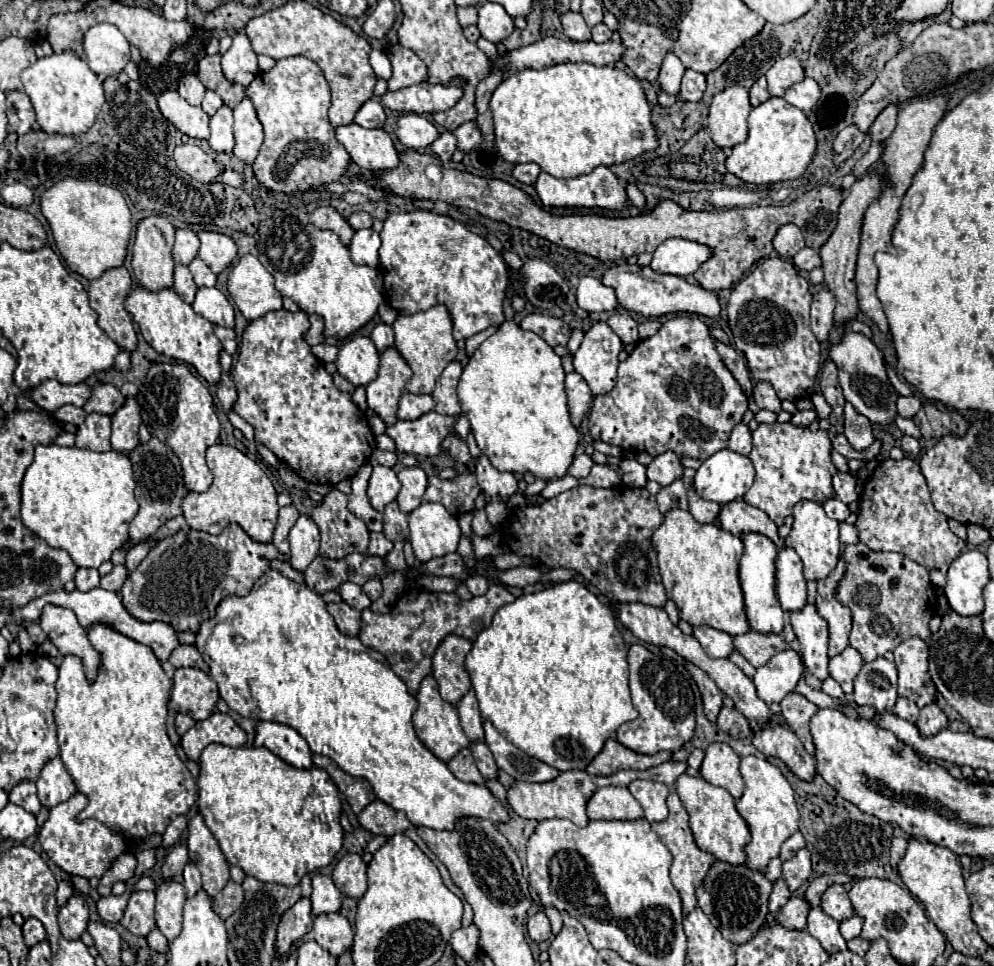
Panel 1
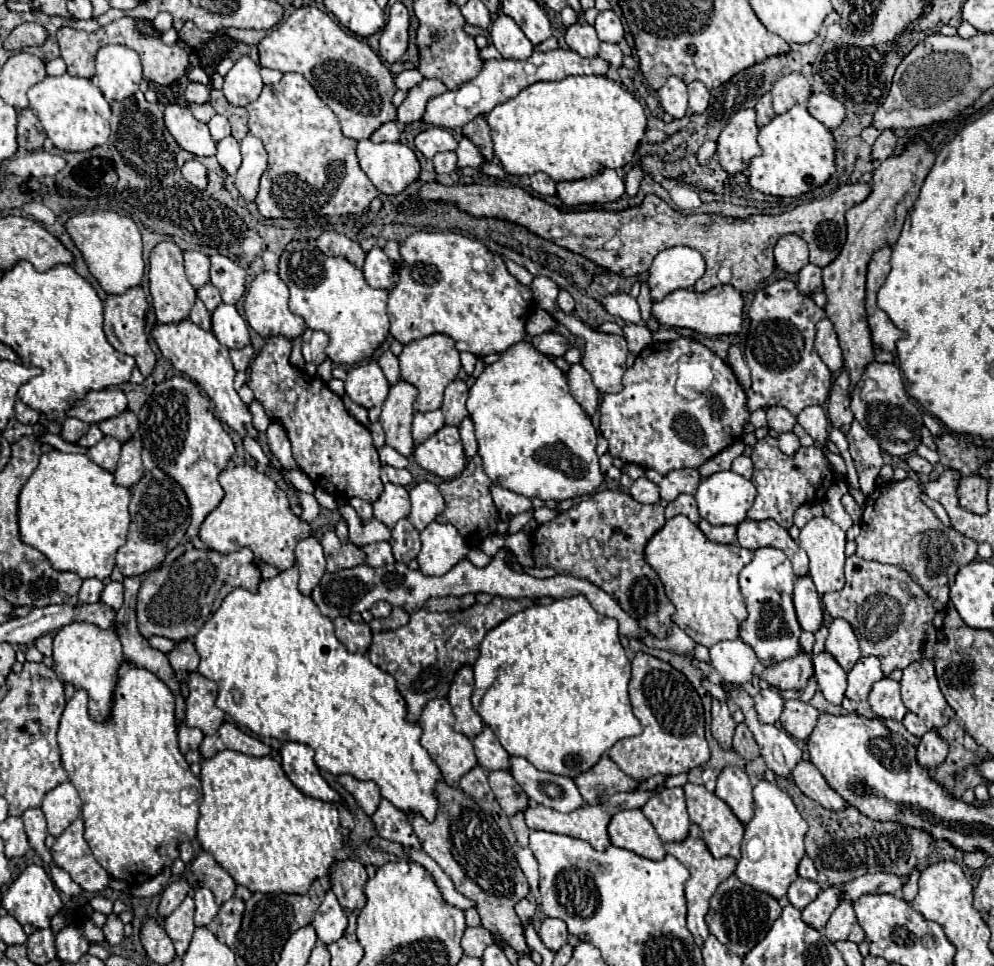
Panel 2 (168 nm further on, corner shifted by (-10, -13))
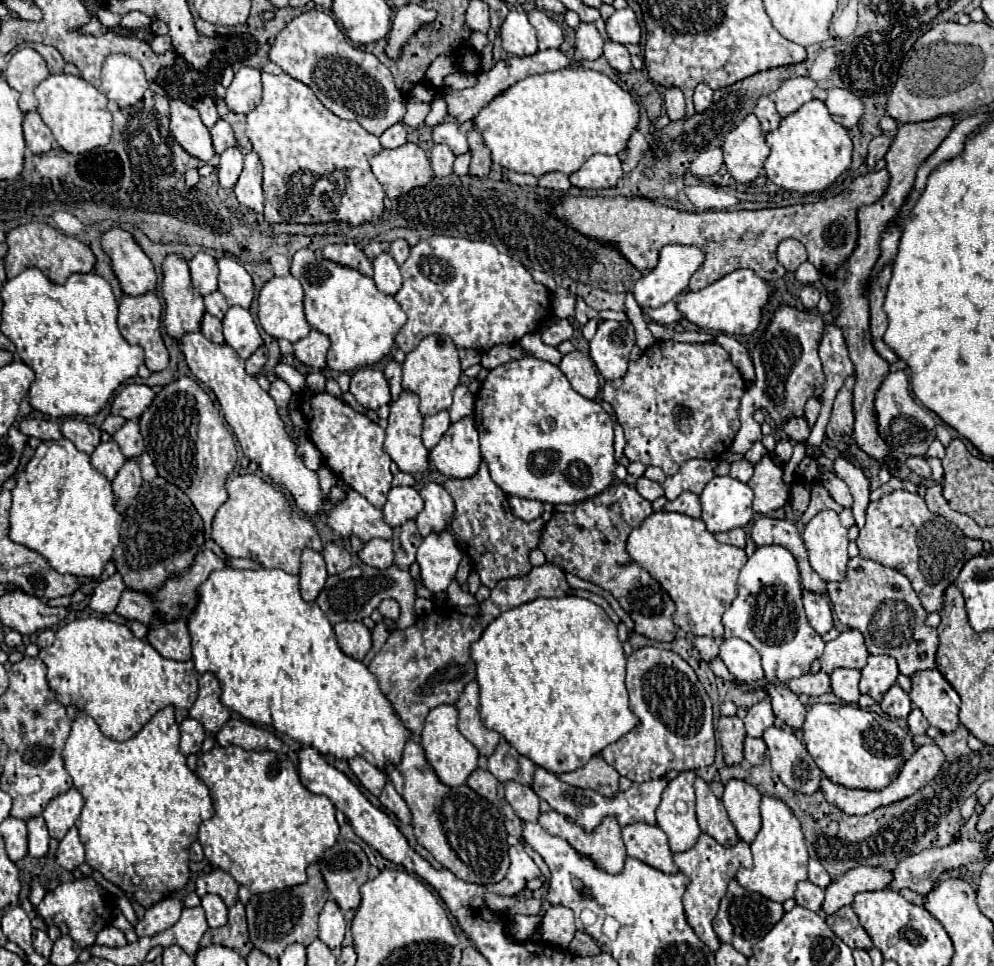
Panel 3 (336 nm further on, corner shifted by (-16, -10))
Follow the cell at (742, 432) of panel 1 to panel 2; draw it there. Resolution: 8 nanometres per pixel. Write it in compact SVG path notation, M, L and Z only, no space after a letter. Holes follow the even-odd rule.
M742 454L742 456L738 456L738 458L732 462L732 470L734 470L736 474L742 474L744 478L752 478L754 462L752 462L752 458L750 458L750 456Z

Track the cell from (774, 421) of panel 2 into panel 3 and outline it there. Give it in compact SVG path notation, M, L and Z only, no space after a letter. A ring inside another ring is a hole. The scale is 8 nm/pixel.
M790 419L784 425L784 433L790 437L790 441L794 443L804 443L810 435L810 427L806 423L806 419Z

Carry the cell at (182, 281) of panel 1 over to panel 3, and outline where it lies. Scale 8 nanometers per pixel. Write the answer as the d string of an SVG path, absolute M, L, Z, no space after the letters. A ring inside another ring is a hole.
M204 315L202 319L202 333L206 339L210 339L212 343L224 343L224 335L222 335L222 321L212 317L212 315Z

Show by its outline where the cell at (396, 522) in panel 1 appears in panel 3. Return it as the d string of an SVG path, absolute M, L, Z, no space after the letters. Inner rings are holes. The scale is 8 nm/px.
M408 521L394 529L392 545L394 545L394 565L400 569L410 569L410 565L416 561L416 551L422 543L422 535L418 533L418 527L414 521Z

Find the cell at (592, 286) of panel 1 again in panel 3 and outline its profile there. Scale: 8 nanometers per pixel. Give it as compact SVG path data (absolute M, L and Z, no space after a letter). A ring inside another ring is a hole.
M668 301L666 305L658 307L658 309L642 309L652 321L660 323L660 325L670 325L670 323L678 323L682 319L682 313L678 309L678 301Z

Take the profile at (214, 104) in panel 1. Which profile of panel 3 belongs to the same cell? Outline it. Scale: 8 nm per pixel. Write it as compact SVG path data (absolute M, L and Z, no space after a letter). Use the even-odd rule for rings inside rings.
M222 119L216 121L216 125L210 129L210 135L212 135L212 145L214 145L214 151L220 155L222 151L234 147L236 139L234 139L234 133L232 133L232 127L228 127L228 123L224 123Z

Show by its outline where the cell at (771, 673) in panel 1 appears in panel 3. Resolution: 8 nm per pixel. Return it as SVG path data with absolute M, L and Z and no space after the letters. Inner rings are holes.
M768 699L756 703L754 707L748 709L746 717L744 717L744 725L748 731L748 737L762 737L764 731L774 723L774 715L772 715L772 707L768 703Z

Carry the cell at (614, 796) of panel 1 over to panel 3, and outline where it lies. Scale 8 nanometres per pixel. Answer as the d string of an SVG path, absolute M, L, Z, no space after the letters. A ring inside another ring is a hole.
M634 823L622 829L622 837L628 849L628 855L662 871L676 873L678 867L672 859L672 851L668 847L668 839L658 825Z

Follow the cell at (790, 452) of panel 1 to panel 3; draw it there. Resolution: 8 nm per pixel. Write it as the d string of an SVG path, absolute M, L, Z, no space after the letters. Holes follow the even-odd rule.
M770 455L754 465L748 487L754 491L754 511L762 515L784 507L790 497L790 485L782 481L782 467L778 467Z

